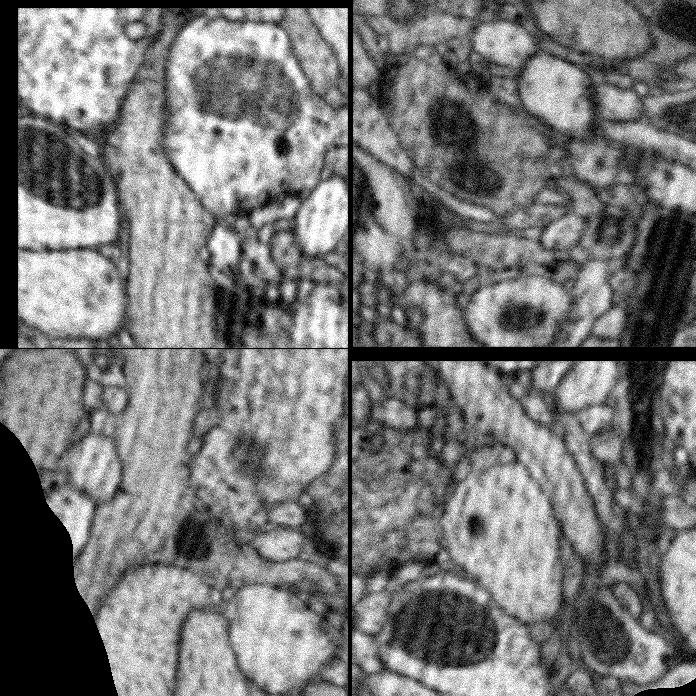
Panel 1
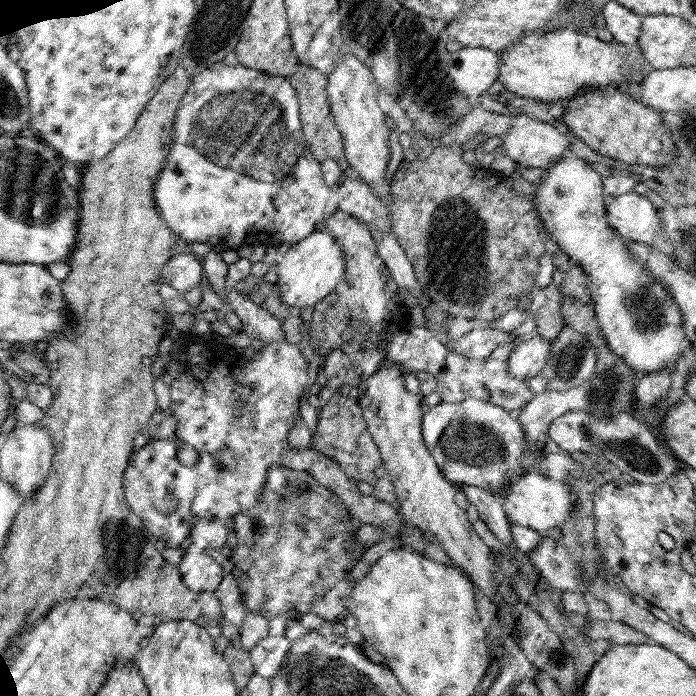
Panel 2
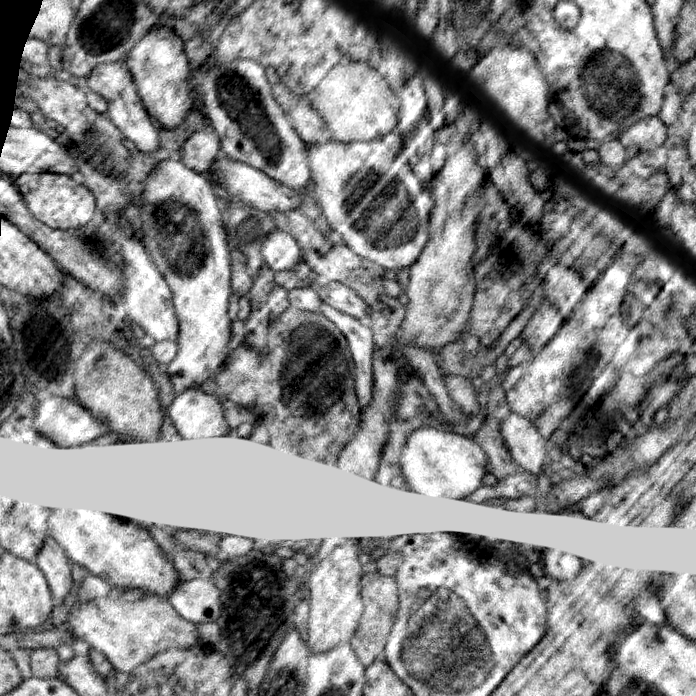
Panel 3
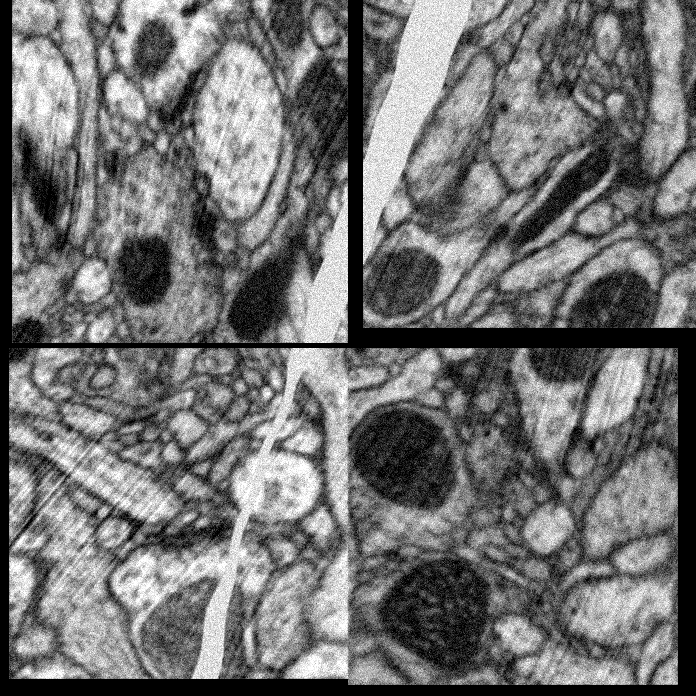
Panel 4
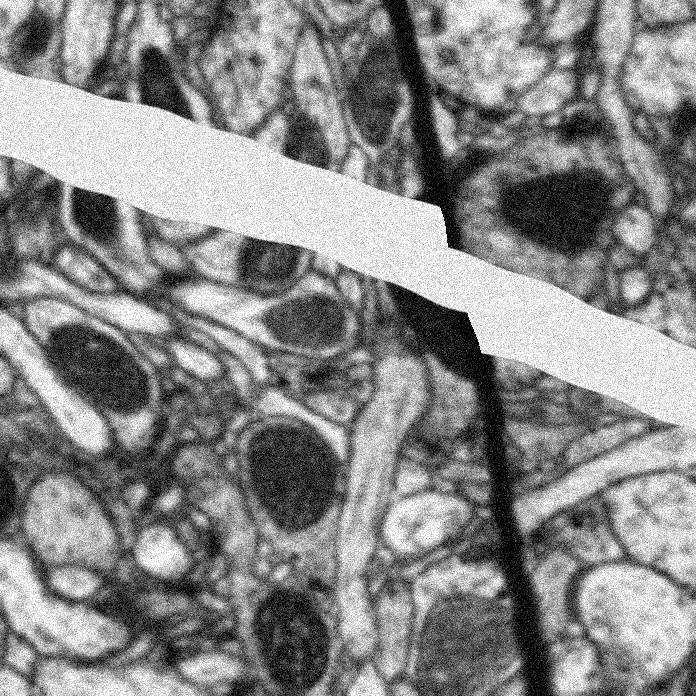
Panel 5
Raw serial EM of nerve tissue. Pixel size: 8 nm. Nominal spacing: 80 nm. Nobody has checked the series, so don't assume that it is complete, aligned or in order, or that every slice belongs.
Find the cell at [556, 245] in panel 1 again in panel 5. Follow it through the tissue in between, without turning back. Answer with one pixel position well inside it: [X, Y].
[198, 361]

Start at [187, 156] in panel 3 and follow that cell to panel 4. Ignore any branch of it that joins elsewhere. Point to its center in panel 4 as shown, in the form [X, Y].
[594, 221]

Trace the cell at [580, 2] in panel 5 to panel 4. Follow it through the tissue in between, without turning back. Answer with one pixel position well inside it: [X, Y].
[102, 0]

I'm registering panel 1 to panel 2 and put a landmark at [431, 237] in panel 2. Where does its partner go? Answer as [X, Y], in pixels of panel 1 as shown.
[435, 135]

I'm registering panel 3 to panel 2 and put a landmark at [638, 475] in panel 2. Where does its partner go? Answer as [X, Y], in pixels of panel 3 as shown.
[261, 80]

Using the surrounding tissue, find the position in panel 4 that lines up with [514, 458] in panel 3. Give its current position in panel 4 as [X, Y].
[204, 464]

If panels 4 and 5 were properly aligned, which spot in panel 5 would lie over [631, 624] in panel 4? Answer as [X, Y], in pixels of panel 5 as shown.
[57, 643]

